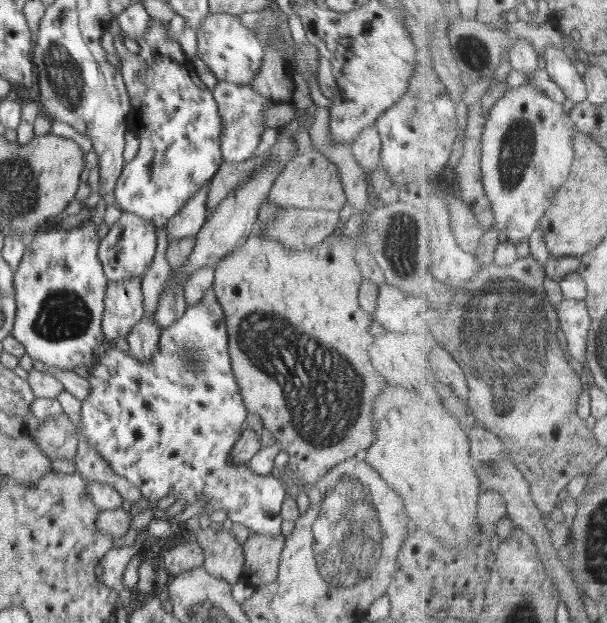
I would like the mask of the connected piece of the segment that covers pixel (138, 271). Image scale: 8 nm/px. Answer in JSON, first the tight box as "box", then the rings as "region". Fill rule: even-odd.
{"box":[98,212,157,282],"region":[[[122,212],[121,217],[109,228],[106,238],[100,242],[98,249],[100,262],[110,282],[120,282],[130,277],[140,277],[142,281],[155,255],[157,229],[149,220],[133,212]],[[124,232],[128,232],[126,244],[124,244]],[[120,234],[122,234],[122,240],[118,238]]]}

